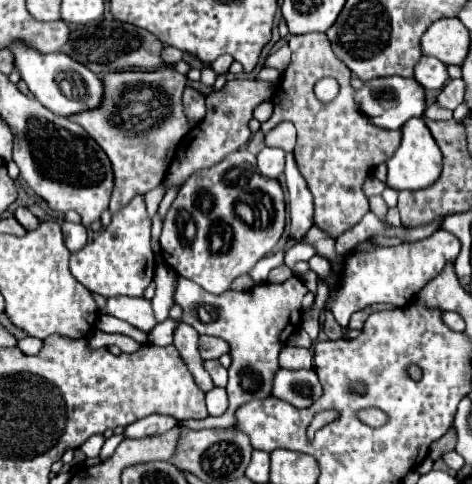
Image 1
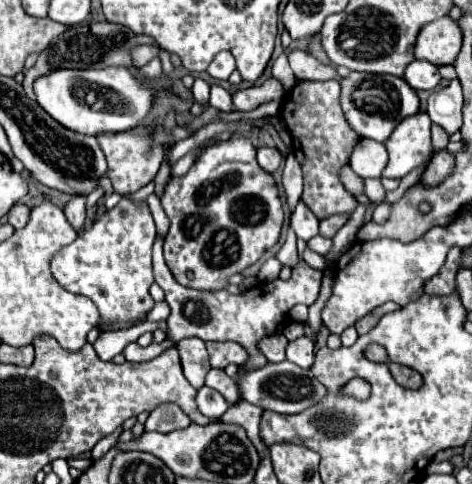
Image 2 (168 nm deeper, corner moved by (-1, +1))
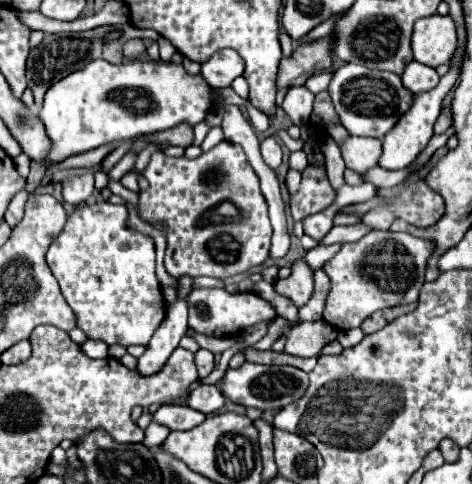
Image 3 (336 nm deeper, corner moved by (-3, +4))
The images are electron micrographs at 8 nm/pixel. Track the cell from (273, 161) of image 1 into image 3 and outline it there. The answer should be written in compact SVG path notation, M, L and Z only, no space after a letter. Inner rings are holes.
M265 138L261 142L261 154L269 168L275 170L281 164L281 146L275 142L275 138Z

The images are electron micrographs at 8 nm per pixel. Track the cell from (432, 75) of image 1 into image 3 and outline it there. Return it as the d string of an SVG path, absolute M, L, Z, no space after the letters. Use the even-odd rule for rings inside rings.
M413 60L405 66L401 80L403 80L405 88L409 88L413 94L419 94L419 92L427 92L427 90L435 88L439 82L439 74L435 68Z

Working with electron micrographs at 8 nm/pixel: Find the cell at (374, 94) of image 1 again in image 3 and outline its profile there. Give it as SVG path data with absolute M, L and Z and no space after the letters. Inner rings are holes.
M345 64L335 70L329 84L329 94L343 126L351 136L373 136L379 140L413 104L413 94L401 84L401 78L397 74L369 70L359 64Z

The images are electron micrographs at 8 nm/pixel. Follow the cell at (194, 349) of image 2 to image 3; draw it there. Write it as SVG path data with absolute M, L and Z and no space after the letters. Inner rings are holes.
M197 350L195 352L195 366L197 366L197 370L199 370L199 378L205 378L205 376L209 376L211 372L213 372L213 368L215 368L215 362L213 362L213 354L209 352L209 350Z

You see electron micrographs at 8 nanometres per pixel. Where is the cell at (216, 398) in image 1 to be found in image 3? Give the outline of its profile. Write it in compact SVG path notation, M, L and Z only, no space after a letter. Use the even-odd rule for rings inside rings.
M201 384L189 396L189 408L203 414L213 414L225 404L223 392L215 384Z

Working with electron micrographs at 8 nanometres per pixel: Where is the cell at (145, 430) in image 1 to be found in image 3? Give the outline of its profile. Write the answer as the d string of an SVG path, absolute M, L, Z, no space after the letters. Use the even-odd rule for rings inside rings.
M163 404L153 414L153 420L167 426L169 430L191 430L205 420L205 414L179 404Z

